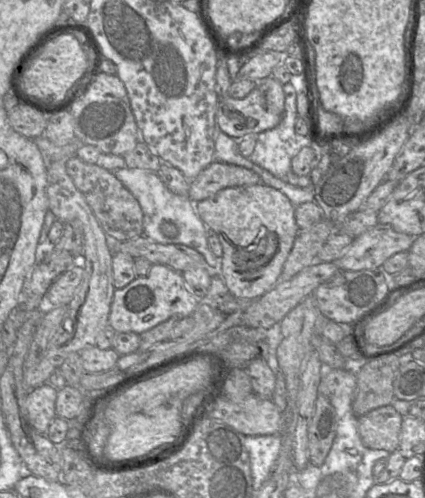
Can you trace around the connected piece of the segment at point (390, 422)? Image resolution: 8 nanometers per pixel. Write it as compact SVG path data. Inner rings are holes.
M392 405L375 408L357 418L357 430L363 445L393 452L399 448L403 416Z

